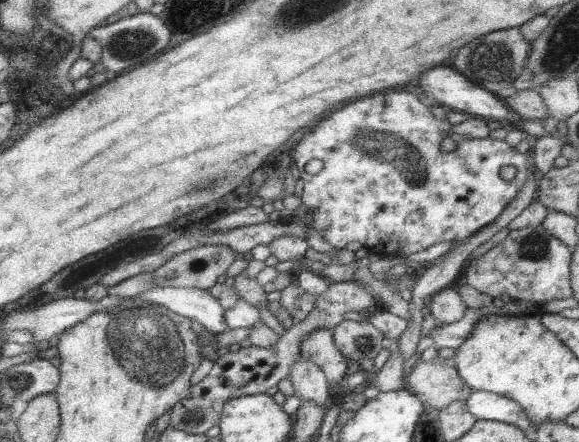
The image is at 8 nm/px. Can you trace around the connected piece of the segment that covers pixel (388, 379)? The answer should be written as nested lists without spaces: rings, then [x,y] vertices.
[[[386,339],[385,346],[391,351],[384,366],[376,370],[371,383],[379,387],[379,393],[387,391],[401,391],[407,387],[403,376],[404,357],[395,339]]]

